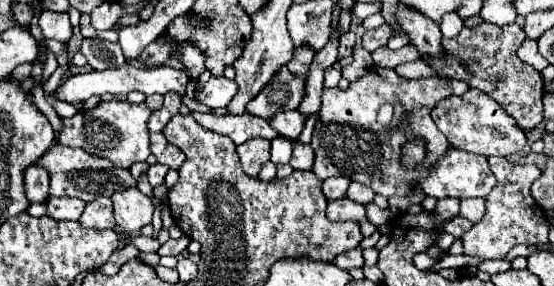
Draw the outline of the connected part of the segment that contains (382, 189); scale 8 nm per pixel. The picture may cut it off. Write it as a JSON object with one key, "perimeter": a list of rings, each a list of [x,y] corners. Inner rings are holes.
{"perimeter":[[[370,67],[370,71],[356,83],[350,83],[346,91],[340,91],[338,87],[324,89],[320,121],[316,123],[312,135],[312,147],[316,153],[312,171],[320,179],[338,175],[348,177],[350,181],[358,181],[366,187],[372,187],[378,195],[384,195],[386,199],[394,195],[410,197],[416,189],[420,189],[420,181],[430,173],[430,169],[442,157],[442,151],[448,151],[450,147],[446,137],[432,123],[430,111],[434,103],[450,95],[462,95],[464,91],[468,91],[468,85],[464,81],[442,79],[442,77],[406,79],[400,77],[394,69],[384,67]],[[396,103],[404,107],[402,119],[406,119],[408,125],[396,129],[380,125],[378,123],[380,107]],[[410,135],[420,135],[428,143],[426,159],[414,171],[406,171],[400,167],[400,147]]]}

